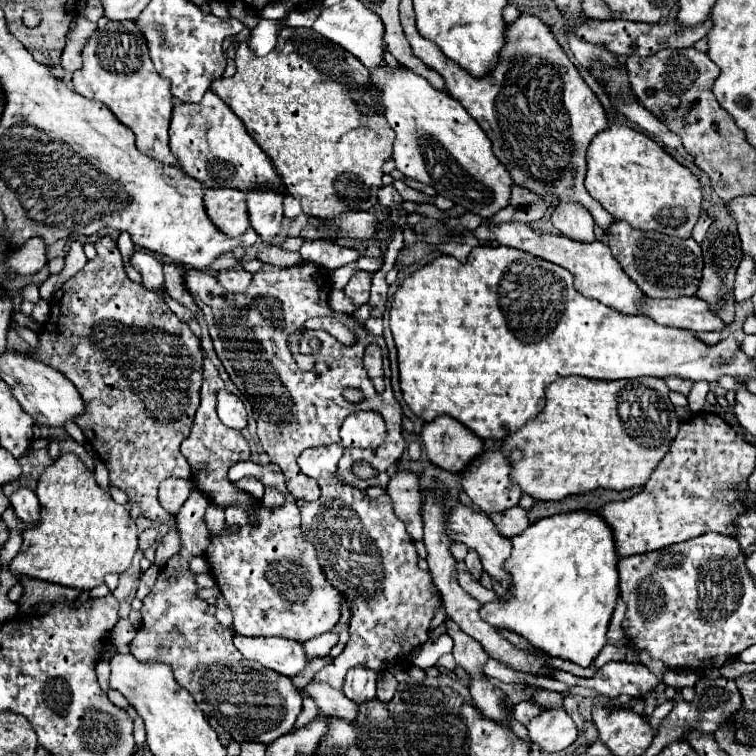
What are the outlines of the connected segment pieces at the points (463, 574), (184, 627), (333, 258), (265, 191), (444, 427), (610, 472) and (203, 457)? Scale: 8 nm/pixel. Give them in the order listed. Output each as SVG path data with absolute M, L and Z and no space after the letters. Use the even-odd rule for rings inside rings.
M460 561L460 563L456 565L456 571L458 571L458 585L460 585L466 593L470 593L474 599L478 599L480 603L492 601L492 599L496 597L496 593L494 593L492 589L486 589L486 587L482 587L478 581L470 579L470 573L468 573L464 561Z
M194 489L176 515L182 547L170 557L158 575L156 585L144 597L142 625L130 645L130 653L140 661L158 659L172 665L176 681L194 697L206 717L214 717L234 741L272 743L286 735L302 711L302 695L292 681L264 665L240 659L240 651L232 643L232 629L222 629L218 621L206 615L208 603L198 599L194 575L188 571L188 561L204 555L210 545L210 533L204 523L206 497Z
M312 241L312 243L304 243L298 251L302 255L304 261L316 261L326 269L338 269L342 265L354 263L358 261L358 251L354 249L346 249L340 245L330 245L328 241Z
M272 187L250 189L246 193L250 225L266 243L272 241L282 227L282 199L284 195Z
M446 415L436 417L432 423L424 425L424 429L420 433L420 443L424 445L430 463L438 465L440 469L448 469L452 473L462 473L464 467L484 451L484 443L480 437L476 437L470 429L466 429L454 417L446 417Z
M562 377L546 387L546 407L522 429L512 433L502 451L510 459L514 483L534 499L558 501L594 489L624 491L646 485L678 433L678 417L668 399L668 387L658 377L630 381L586 381ZM626 387L630 399L630 433L618 417L618 395Z
M204 357L204 365L202 365L202 387L200 387L200 407L196 411L196 423L194 429L190 433L190 437L180 445L182 455L186 457L186 461L192 467L192 483L204 493L208 495L210 501L214 501L216 505L220 505L222 509L226 509L228 505L242 505L248 507L250 505L250 497L246 491L236 489L228 479L226 473L230 469L230 465L234 465L238 459L248 459L250 457L250 449L248 449L248 441L242 437L240 431L234 429L226 429L226 425L222 425L218 421L216 415L216 393L218 389L224 387L224 381L218 375L218 369L214 367L214 363Z

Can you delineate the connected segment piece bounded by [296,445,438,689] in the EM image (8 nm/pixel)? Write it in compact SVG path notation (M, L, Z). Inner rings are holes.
M326 445L302 453L302 471L318 479L322 495L314 502L296 500L302 511L304 537L314 543L326 579L344 593L344 599L352 609L348 629L350 641L344 651L314 677L314 681L326 681L328 685L334 685L334 689L342 689L344 675L352 667L382 671L382 665L386 663L382 655L406 657L414 647L424 645L430 619L438 609L430 573L418 569L414 543L406 533L404 523L394 515L390 497L380 495L368 499L364 491L338 479L336 471L342 449L342 445Z

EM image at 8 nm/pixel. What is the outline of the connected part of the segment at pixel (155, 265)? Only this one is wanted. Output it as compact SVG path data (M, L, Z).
M136 251L132 257L134 269L142 275L142 285L150 291L164 291L164 273L162 273L162 263L150 253Z

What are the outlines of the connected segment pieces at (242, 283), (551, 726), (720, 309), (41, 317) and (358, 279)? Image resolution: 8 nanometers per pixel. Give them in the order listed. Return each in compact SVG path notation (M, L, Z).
M234 265L234 267L230 267L230 269L220 271L216 279L218 279L218 283L220 283L224 289L228 289L228 291L242 291L242 289L246 289L246 285L250 285L252 275L246 273L240 265Z
M546 709L538 717L534 717L526 725L526 729L530 741L548 753L564 751L578 737L576 723L564 709Z
M712 205L706 209L706 213L712 219L712 225L702 241L704 271L702 271L702 279L700 279L696 297L706 301L708 309L712 313L716 313L722 319L722 323L728 327L734 321L736 301L732 295L732 287L734 287L734 273L738 269L738 261L742 259L742 247L738 241L738 231L734 229L734 219L730 217L730 211L726 205Z
M38 301L36 303L36 307L34 307L32 312L32 317L34 321L38 321L38 323L44 323L46 319L48 319L48 315L50 315L51 309L50 305L48 305L48 301Z
M360 271L352 276L344 293L360 307L370 299L370 285L372 285L372 273Z

